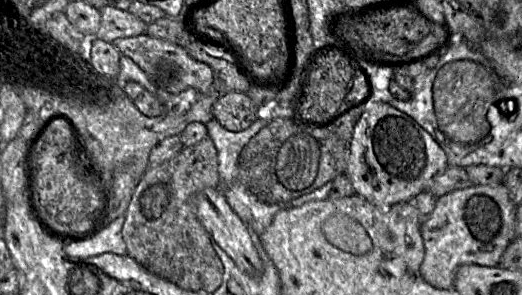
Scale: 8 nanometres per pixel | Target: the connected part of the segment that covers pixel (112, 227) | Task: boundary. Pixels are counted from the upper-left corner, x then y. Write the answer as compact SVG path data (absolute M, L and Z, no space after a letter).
M124 215L116 218L95 237L85 242L64 245L64 251L71 257L88 257L102 253L127 255L126 244L122 237L124 218Z

